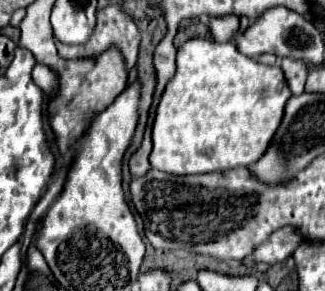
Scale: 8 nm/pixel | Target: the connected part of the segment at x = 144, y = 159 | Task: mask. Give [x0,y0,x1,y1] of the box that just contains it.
[129,139,151,177]

